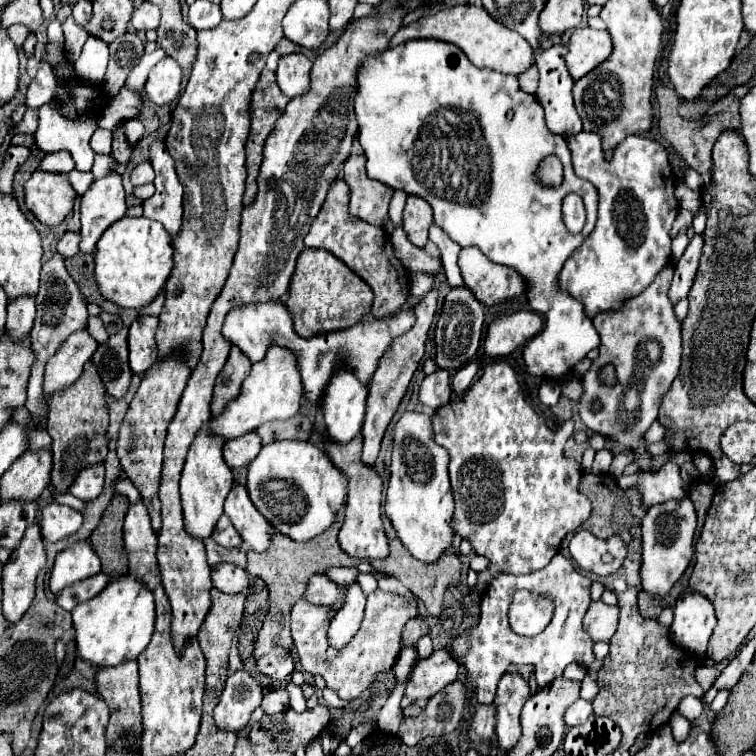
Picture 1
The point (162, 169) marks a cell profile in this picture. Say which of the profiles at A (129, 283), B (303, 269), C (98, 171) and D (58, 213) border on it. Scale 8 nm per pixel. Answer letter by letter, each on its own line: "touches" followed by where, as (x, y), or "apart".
A: touches (161, 224)
B: apart
C: apart
D: apart

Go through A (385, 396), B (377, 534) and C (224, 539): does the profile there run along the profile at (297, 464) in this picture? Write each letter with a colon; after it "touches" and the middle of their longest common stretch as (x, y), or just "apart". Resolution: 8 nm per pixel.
A: apart
B: touches (342, 471)
C: apart

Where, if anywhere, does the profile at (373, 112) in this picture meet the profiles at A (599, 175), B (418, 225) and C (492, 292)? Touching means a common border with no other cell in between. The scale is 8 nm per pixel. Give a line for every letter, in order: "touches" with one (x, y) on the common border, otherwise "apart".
A: touches (587, 235)
B: touches (427, 202)
C: touches (500, 263)

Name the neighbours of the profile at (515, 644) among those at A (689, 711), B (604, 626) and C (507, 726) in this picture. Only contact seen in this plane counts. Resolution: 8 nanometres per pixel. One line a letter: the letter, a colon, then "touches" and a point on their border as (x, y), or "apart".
A: apart
B: touches (583, 625)
C: touches (497, 686)

